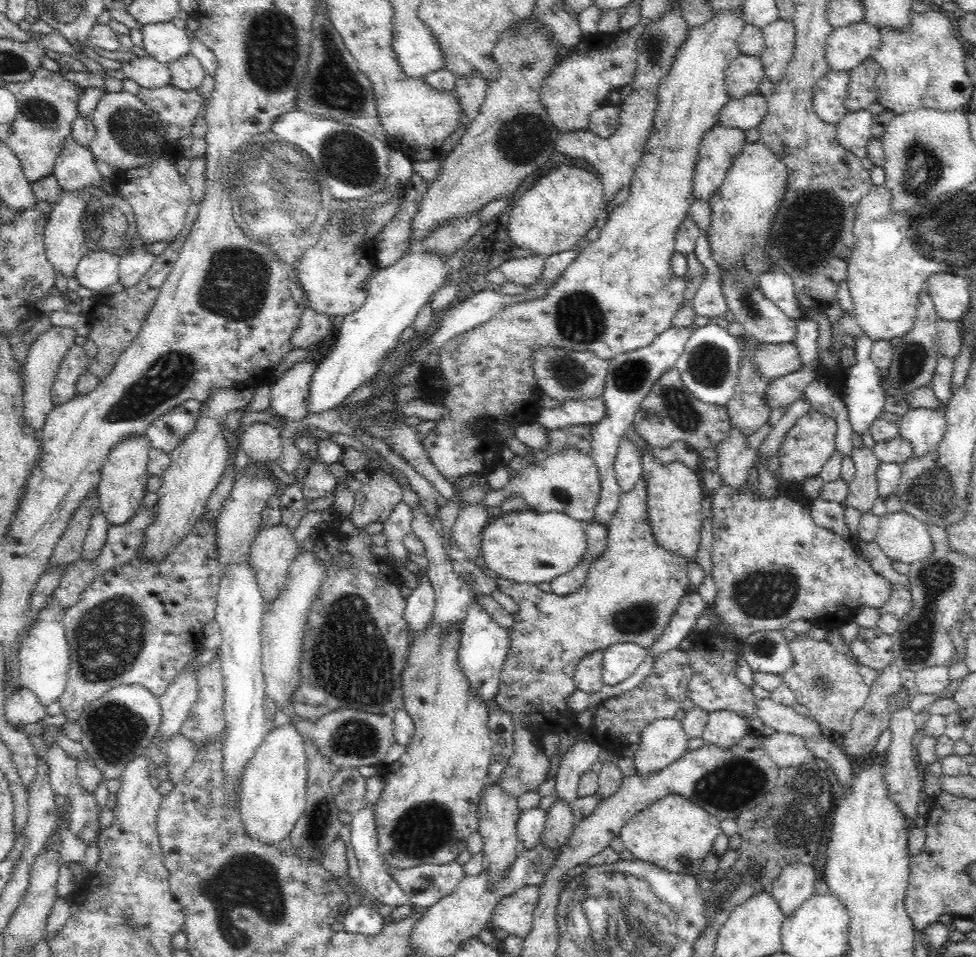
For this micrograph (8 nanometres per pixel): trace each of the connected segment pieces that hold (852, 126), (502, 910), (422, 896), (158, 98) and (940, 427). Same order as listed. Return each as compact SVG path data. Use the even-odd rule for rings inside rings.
M868 109L847 112L844 118L835 125L836 139L840 145L852 151L860 159L867 156L866 144L872 137L872 131L870 131L872 117Z
M536 884L520 886L499 901L492 913L491 928L505 930L509 935L526 938L533 925L533 913L539 900Z
M458 862L442 864L422 864L408 870L391 868L393 879L398 882L416 909L426 910L435 902L448 896L465 877L463 867Z
M171 84L154 89L140 87L136 97L158 113L164 139L173 141L191 134L194 118L203 114L205 98L198 89L184 91Z
M940 401L938 408L909 408L898 418L899 435L913 446L913 456L934 450L946 430L944 415L946 403Z

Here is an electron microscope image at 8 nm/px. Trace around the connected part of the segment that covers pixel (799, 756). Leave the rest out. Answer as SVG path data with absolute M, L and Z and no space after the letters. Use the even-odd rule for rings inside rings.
M777 733L774 736L763 737L762 740L769 758L779 768L800 767L816 759L805 740L798 736Z

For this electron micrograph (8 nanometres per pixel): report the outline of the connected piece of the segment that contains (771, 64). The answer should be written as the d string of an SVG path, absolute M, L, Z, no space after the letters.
M776 19L761 28L764 47L759 55L764 74L775 86L782 80L782 75L793 56L795 48L795 30L791 21Z

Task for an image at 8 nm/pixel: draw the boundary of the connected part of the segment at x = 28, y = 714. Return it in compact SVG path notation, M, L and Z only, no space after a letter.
M22 688L13 695L8 695L5 700L5 717L7 722L12 724L34 724L40 720L43 720L47 715L47 706L39 703L39 699L29 688Z

